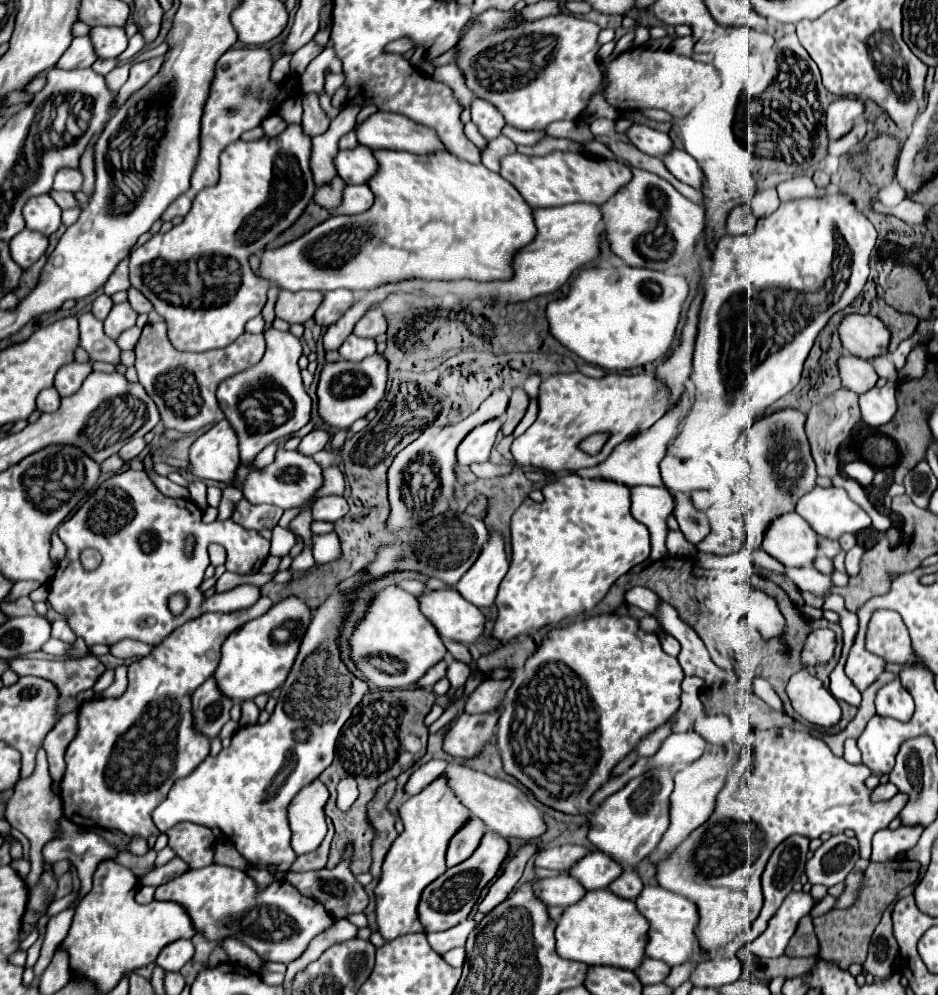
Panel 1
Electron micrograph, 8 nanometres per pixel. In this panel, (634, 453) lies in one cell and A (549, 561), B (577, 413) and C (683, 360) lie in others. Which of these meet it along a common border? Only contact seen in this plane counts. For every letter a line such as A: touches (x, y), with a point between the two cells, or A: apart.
A: touches (602, 478)
B: touches (623, 442)
C: touches (678, 398)

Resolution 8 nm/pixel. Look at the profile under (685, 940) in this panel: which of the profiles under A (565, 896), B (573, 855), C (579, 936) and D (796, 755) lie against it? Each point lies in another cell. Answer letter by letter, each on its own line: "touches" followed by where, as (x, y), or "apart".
A: apart
B: apart
C: touches (648, 928)
D: touches (694, 903)

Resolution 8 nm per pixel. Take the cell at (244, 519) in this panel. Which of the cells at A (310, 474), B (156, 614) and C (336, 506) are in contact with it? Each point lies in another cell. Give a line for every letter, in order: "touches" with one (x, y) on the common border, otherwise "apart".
A: touches (262, 503)
B: touches (233, 521)
C: apart

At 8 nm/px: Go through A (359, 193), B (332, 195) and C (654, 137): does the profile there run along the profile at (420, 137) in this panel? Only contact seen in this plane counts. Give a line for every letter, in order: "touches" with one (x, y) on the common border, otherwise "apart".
A: apart
B: apart
C: apart

